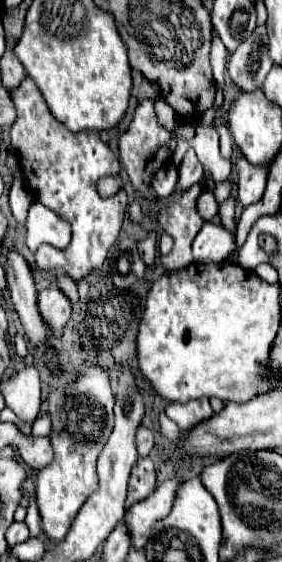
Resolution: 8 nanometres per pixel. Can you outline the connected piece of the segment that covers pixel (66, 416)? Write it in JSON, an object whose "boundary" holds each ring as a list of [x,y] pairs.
{"boundary":[[[83,365],[77,383],[53,391],[49,397],[49,415],[53,419],[51,445],[55,449],[55,457],[49,465],[35,471],[35,487],[41,527],[45,537],[51,541],[65,539],[71,521],[95,489],[95,461],[113,429],[113,405],[115,399],[109,379],[97,365]]]}

